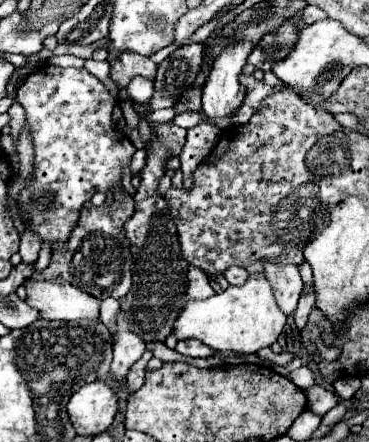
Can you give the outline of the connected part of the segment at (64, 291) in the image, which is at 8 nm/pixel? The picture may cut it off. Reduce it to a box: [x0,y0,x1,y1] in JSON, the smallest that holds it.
[27,281,99,321]

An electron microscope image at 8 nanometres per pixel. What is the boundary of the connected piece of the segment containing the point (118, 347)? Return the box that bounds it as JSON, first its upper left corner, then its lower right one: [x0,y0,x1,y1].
[111,309,145,383]

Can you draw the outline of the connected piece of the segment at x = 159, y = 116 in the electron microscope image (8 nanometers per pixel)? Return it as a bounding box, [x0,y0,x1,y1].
[145,108,176,123]

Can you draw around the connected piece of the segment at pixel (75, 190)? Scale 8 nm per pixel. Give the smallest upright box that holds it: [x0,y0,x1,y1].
[17,67,137,251]

